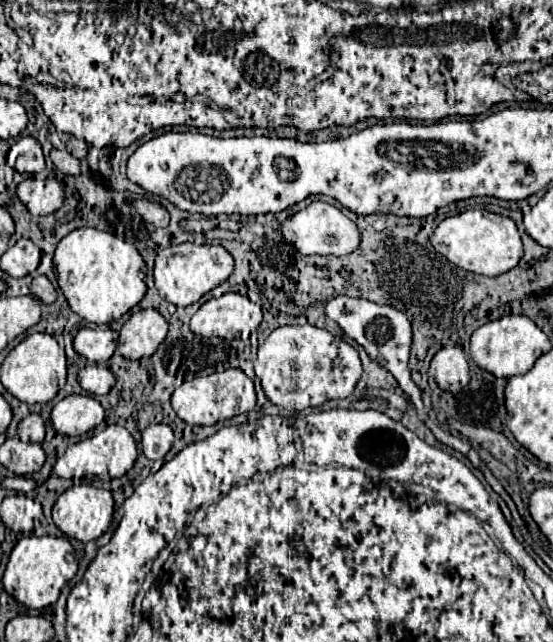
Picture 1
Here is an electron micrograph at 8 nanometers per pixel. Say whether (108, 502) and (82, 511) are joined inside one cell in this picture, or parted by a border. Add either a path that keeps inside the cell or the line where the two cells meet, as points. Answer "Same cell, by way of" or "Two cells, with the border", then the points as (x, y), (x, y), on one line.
Same cell, by way of (95, 504)

